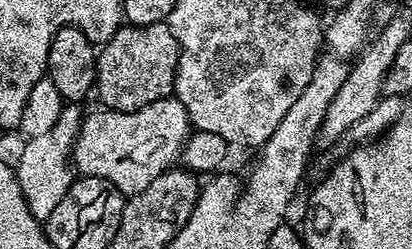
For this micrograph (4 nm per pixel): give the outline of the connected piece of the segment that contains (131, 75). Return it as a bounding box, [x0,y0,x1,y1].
[95,22,179,112]

